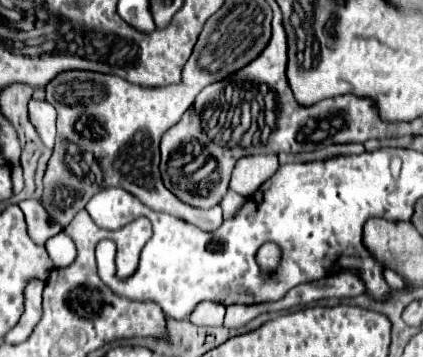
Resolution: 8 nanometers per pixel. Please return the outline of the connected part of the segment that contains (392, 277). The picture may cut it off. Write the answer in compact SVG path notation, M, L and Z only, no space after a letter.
M385 268L383 271L383 276L386 283L393 290L403 291L406 285L406 280L396 272L389 268Z

